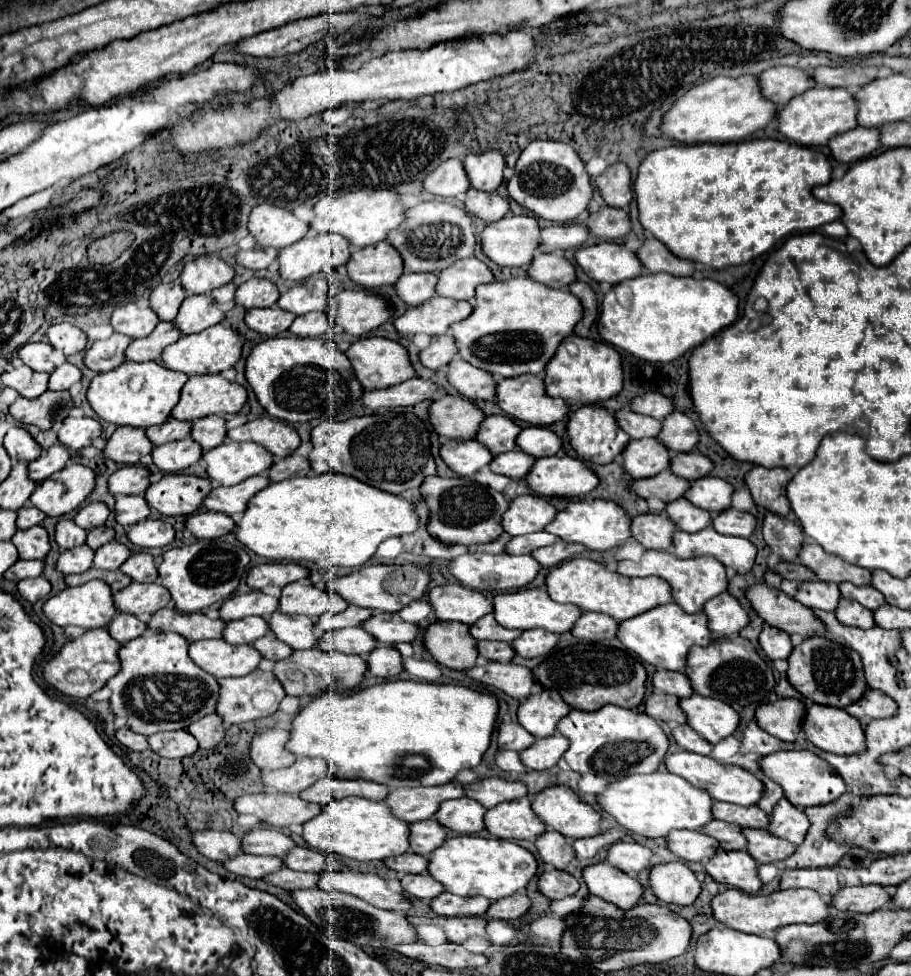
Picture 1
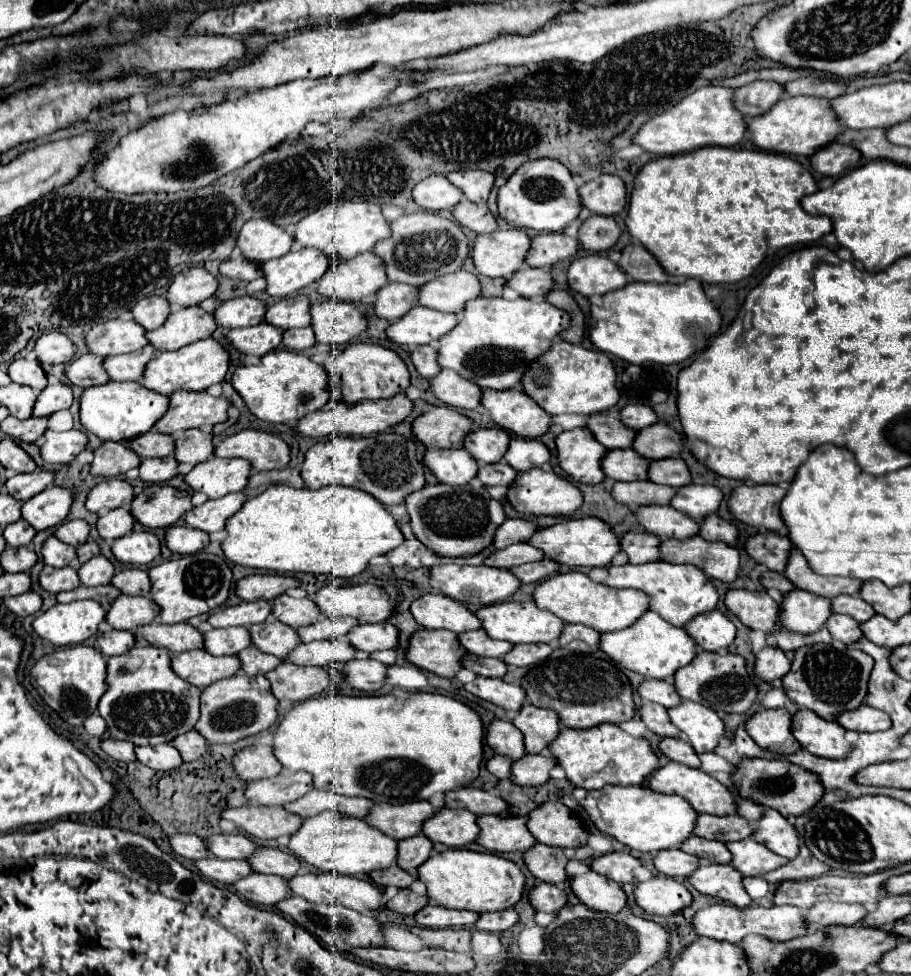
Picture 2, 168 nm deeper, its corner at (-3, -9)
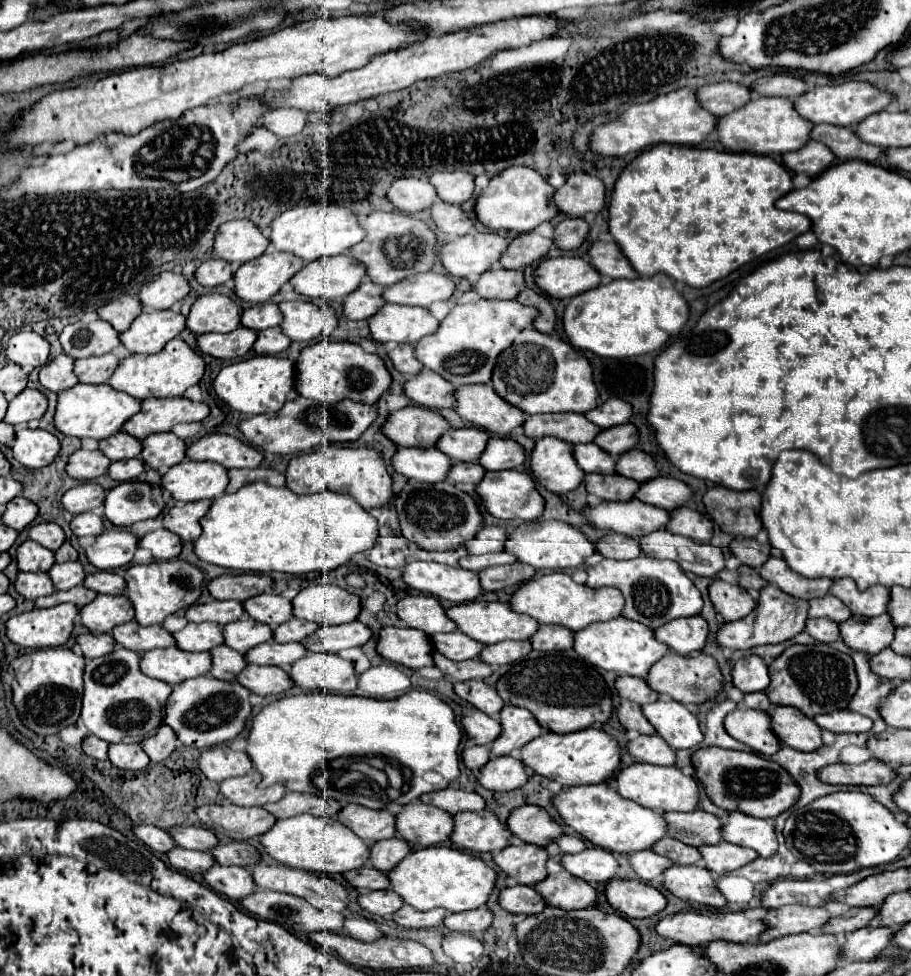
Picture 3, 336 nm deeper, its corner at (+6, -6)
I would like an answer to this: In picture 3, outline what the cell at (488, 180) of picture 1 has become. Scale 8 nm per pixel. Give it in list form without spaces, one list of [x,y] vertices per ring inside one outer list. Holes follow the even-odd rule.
[[[453,171],[453,173],[433,173],[429,183],[437,189],[439,199],[451,203],[451,205],[461,205],[473,195],[473,175],[467,171]]]

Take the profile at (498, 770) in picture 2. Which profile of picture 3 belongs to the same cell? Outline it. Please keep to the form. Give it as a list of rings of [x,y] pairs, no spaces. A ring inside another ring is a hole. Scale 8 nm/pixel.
[[[473,745],[473,747],[463,749],[461,757],[463,757],[465,767],[469,767],[473,773],[479,773],[479,769],[489,761],[491,753],[489,753],[489,747],[485,745]]]

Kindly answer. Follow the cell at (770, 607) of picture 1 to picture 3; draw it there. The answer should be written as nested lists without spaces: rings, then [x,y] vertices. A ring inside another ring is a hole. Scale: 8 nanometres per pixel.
[[[713,579],[709,585],[709,599],[713,603],[713,609],[725,621],[737,621],[751,613],[755,607],[755,599],[745,589],[721,579]]]

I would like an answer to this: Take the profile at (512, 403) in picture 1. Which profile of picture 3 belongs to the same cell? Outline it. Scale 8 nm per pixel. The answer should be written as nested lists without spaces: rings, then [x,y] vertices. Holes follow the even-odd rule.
[[[463,385],[455,389],[455,411],[463,421],[499,437],[505,437],[525,421],[525,413],[507,405],[491,385]]]

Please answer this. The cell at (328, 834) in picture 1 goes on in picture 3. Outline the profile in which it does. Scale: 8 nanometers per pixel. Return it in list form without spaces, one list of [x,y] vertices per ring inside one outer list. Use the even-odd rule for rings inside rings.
[[[309,813],[295,815],[289,819],[279,819],[275,825],[259,837],[265,853],[279,861],[281,865],[295,867],[295,869],[331,869],[331,871],[317,871],[325,875],[335,875],[335,873],[345,873],[351,869],[359,869],[367,865],[369,859],[369,845],[363,843],[351,829],[341,825],[339,821],[329,821],[323,817],[315,817]]]

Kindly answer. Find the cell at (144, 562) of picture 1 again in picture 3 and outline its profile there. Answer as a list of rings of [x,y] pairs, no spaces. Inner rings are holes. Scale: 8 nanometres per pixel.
[[[97,571],[85,577],[83,585],[99,595],[125,595],[125,579],[119,573]]]

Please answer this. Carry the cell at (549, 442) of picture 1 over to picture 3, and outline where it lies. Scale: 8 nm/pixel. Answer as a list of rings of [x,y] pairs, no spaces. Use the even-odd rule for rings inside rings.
[[[491,435],[487,441],[487,449],[477,461],[485,471],[503,471],[503,469],[519,469],[525,463],[523,447],[511,439],[501,439]]]

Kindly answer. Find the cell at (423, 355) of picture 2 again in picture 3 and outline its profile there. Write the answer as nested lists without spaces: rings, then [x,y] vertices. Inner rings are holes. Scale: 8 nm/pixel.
[[[407,343],[405,345],[395,345],[387,355],[389,355],[393,367],[403,375],[415,375],[423,369],[423,365],[415,359],[413,345],[407,345]]]

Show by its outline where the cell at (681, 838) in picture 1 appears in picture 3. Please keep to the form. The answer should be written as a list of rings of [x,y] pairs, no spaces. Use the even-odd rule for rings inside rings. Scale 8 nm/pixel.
[[[651,849],[631,853],[629,863],[631,863],[633,871],[637,873],[637,877],[641,881],[647,881],[647,883],[661,877],[661,873],[671,865],[671,861],[667,857],[661,857],[657,853],[653,853]]]

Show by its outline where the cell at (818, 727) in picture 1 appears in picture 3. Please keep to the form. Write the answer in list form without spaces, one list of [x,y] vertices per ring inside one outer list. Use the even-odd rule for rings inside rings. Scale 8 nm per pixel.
[[[775,707],[771,717],[771,729],[779,737],[781,743],[799,749],[799,751],[815,751],[823,745],[821,741],[821,727],[799,713],[799,709],[791,707]]]

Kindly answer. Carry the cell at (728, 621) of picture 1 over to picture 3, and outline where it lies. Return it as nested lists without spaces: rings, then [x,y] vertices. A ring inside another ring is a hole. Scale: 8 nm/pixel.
[[[699,615],[677,619],[655,629],[655,639],[663,641],[671,651],[679,655],[689,655],[703,649],[707,641],[707,623]]]

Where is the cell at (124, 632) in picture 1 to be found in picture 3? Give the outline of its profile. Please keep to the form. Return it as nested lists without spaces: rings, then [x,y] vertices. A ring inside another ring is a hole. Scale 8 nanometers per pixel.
[[[83,633],[77,637],[77,645],[81,647],[81,655],[85,659],[97,659],[97,657],[111,653],[115,647],[115,641],[109,633],[99,635],[99,637],[93,633]]]

